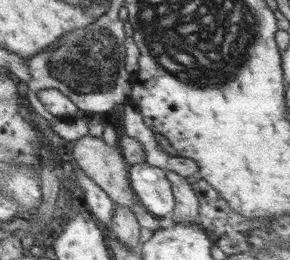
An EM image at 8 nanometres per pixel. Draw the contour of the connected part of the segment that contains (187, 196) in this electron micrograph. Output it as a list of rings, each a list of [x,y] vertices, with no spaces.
[[[166,170],[167,180],[171,182],[173,196],[175,196],[175,209],[171,220],[175,223],[200,224],[201,217],[200,200],[195,196],[192,185],[178,173]]]

